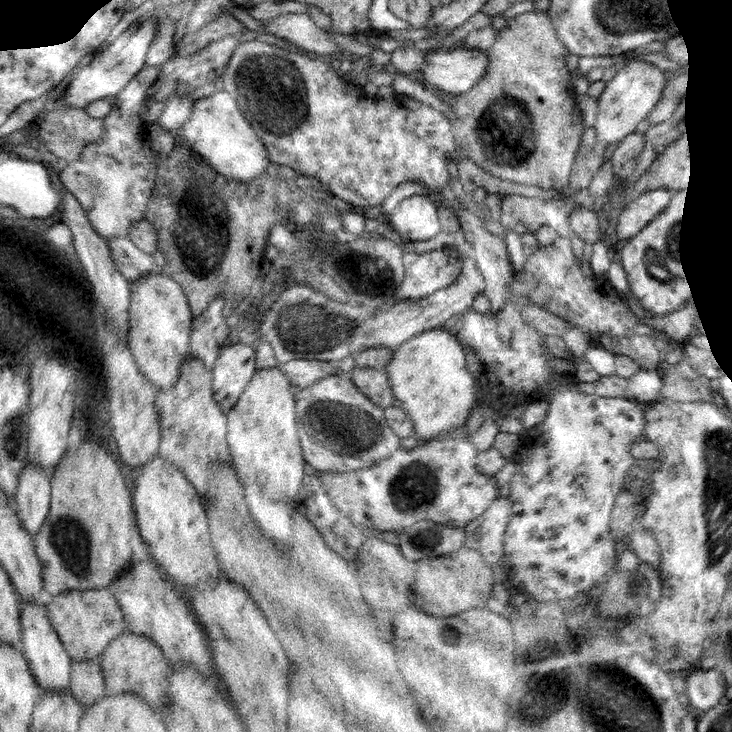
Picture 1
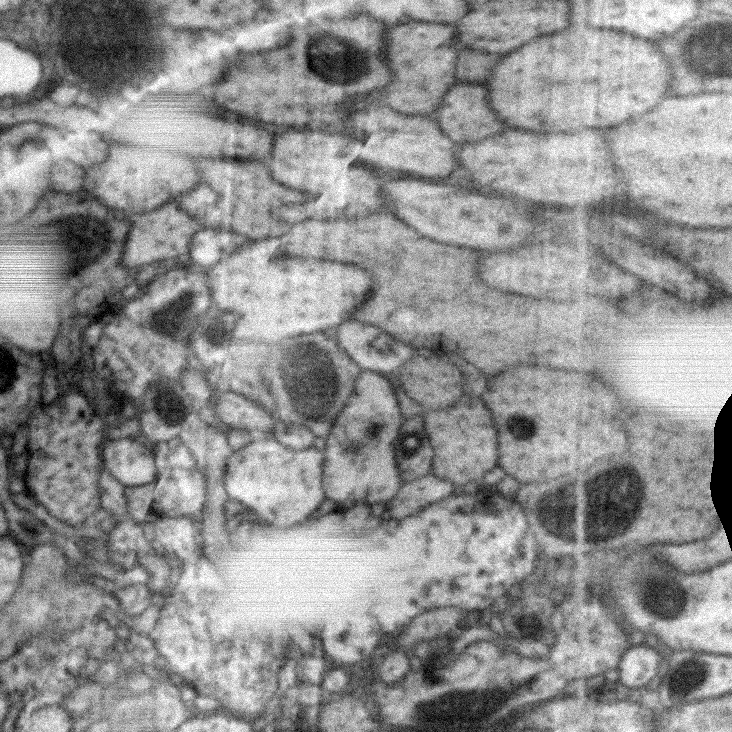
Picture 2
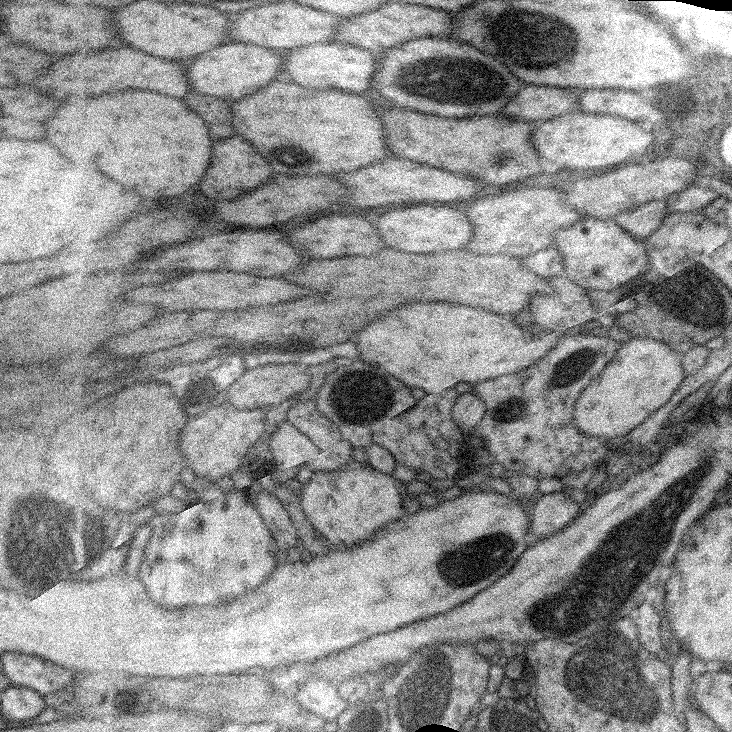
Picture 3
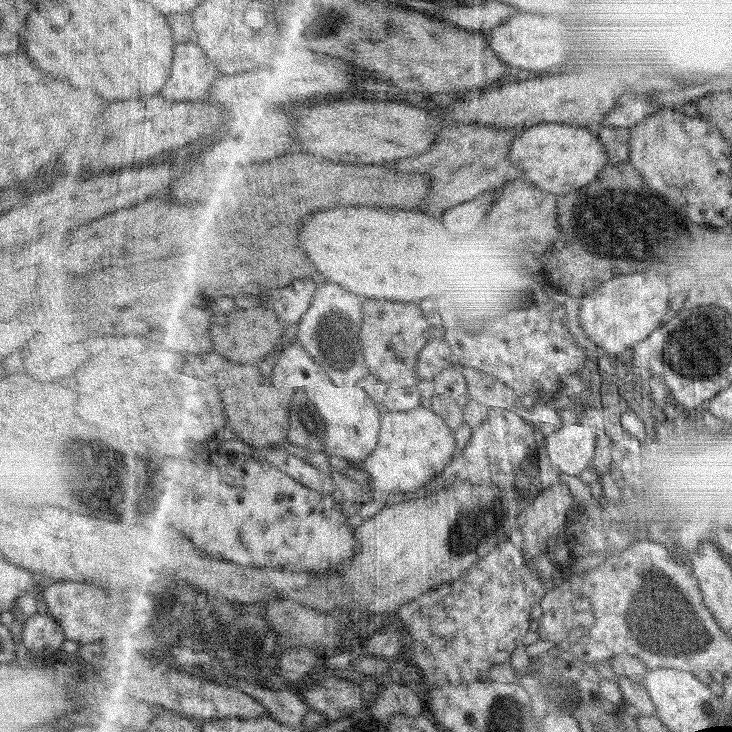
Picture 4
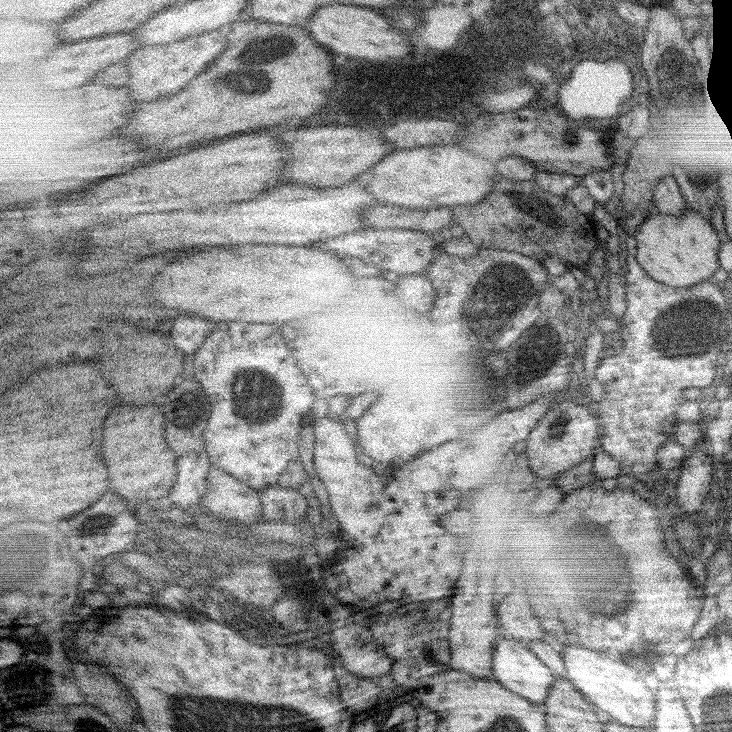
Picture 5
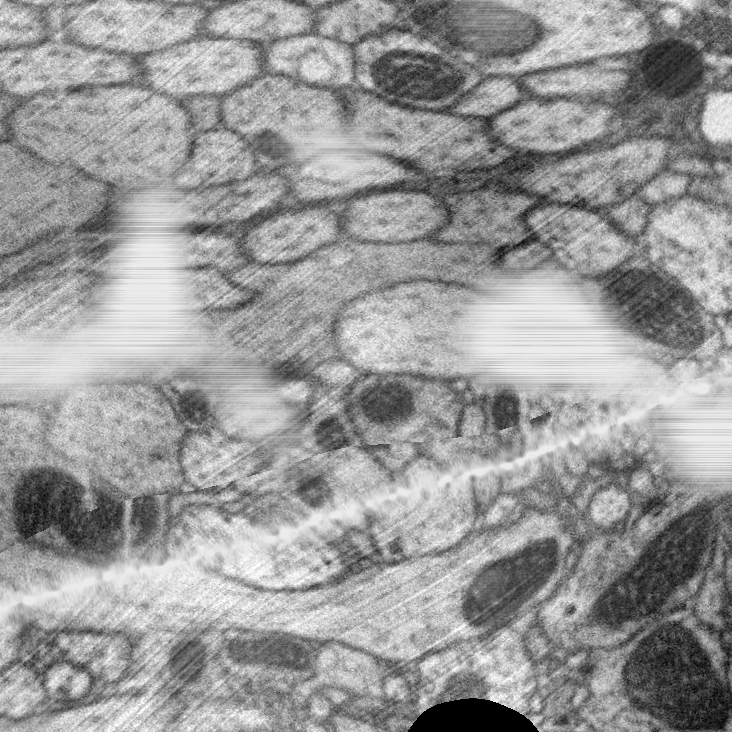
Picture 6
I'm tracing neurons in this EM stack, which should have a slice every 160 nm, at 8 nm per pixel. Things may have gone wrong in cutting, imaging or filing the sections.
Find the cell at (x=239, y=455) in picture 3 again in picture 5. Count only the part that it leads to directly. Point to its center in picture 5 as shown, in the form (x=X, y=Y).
(x=142, y=467)

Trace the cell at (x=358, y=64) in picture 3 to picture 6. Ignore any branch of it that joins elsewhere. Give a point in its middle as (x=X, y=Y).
(x=321, y=61)

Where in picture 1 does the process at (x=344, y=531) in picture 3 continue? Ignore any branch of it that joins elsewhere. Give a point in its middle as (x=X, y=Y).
(x=428, y=374)

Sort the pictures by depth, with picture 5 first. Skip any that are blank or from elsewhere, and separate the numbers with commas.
5, 1, 2, 4, 6, 3

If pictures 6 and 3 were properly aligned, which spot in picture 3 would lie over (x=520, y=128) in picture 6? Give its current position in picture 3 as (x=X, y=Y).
(x=532, y=143)

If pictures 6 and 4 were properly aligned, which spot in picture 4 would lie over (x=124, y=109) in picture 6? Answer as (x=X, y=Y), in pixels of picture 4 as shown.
(x=137, y=18)

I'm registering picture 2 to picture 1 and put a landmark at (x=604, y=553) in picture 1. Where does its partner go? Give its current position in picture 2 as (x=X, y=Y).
(x=482, y=589)

